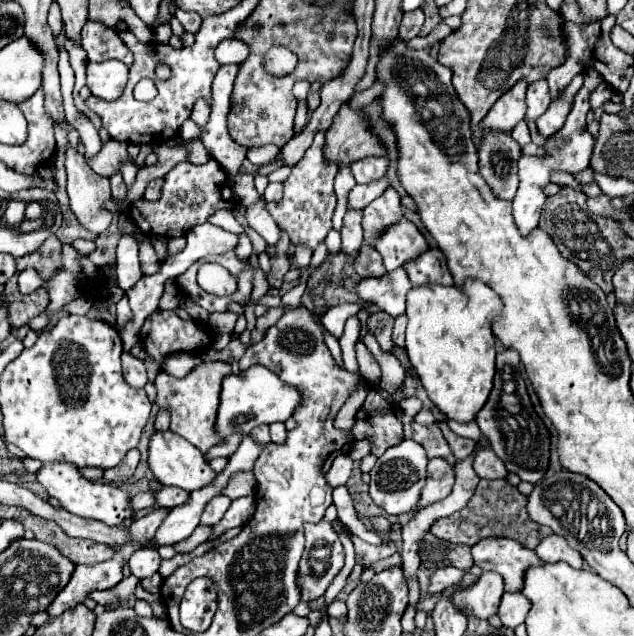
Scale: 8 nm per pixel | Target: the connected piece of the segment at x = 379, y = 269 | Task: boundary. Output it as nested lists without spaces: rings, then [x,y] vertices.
[[[362,246],[358,258],[354,260],[354,268],[362,278],[380,278],[386,274],[382,256],[370,246]]]

